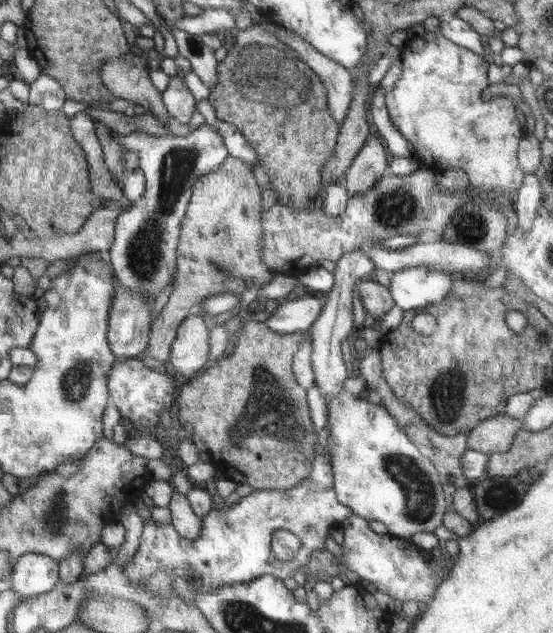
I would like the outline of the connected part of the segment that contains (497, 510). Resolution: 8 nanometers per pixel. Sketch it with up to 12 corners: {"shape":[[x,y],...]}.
{"shape":[[516,476],[470,485],[485,520],[514,509],[531,487]]}

